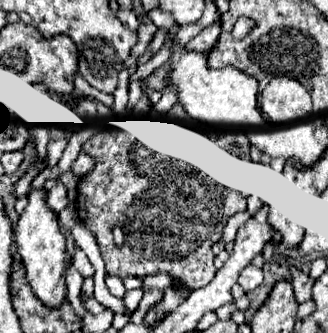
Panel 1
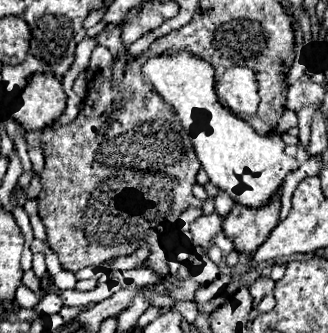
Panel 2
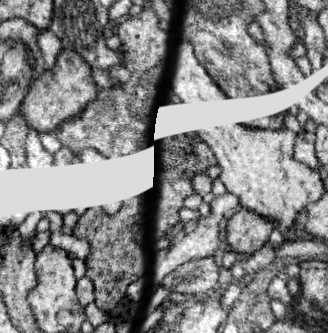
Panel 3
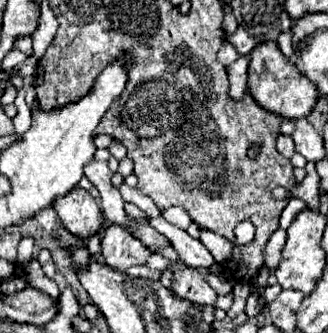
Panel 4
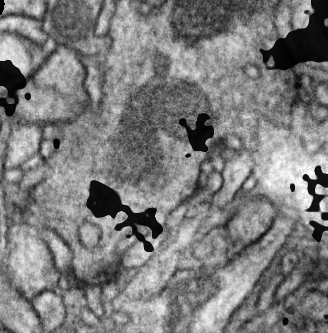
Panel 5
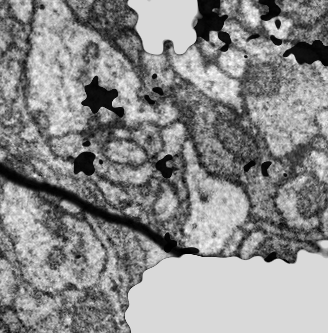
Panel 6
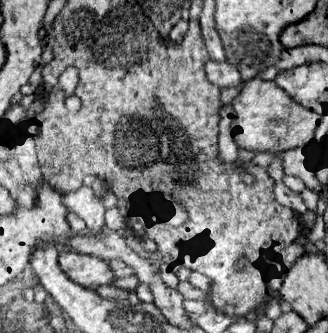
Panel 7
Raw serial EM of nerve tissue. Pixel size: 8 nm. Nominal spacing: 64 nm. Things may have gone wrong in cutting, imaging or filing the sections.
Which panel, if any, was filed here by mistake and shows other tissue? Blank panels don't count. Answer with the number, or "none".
6

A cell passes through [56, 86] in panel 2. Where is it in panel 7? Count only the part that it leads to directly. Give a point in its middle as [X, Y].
[266, 120]

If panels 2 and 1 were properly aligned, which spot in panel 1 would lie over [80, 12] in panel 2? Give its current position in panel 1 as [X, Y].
[124, 45]

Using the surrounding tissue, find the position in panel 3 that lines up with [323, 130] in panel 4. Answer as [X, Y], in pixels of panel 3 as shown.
[14, 150]

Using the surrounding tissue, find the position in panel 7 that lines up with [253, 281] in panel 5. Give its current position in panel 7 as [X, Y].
[75, 317]

